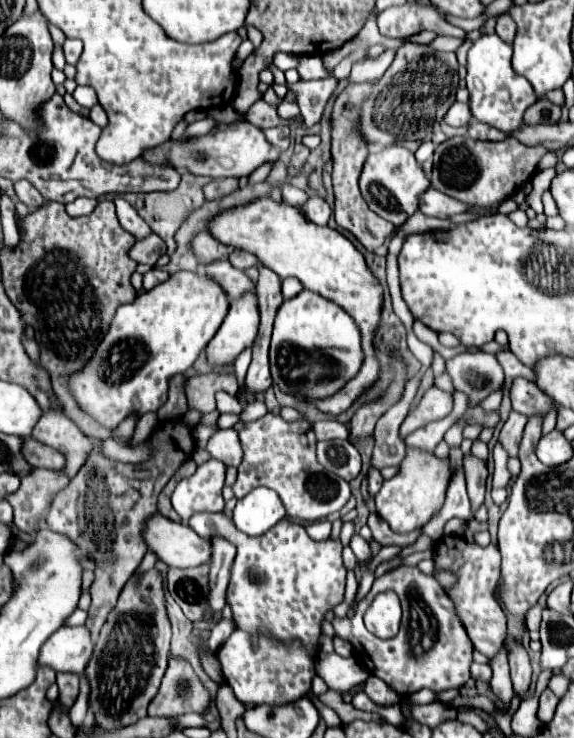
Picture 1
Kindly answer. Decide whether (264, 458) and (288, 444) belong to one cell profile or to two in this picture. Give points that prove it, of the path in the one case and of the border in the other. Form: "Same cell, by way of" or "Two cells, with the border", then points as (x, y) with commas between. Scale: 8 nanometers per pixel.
Same cell, by way of (277, 449)

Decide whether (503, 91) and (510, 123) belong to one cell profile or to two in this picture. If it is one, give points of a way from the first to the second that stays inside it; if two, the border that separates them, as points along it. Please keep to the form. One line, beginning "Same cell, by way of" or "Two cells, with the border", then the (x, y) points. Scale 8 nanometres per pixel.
Same cell, by way of (495, 109)

